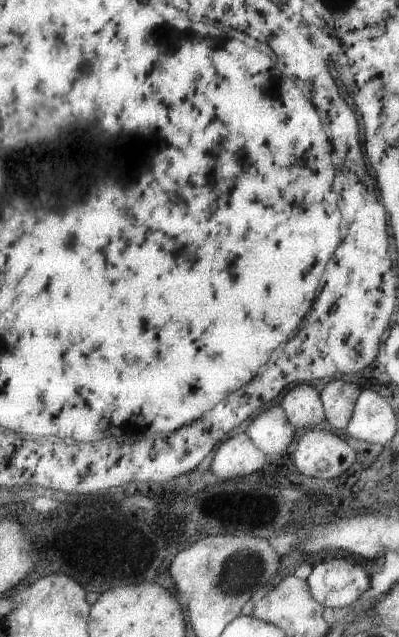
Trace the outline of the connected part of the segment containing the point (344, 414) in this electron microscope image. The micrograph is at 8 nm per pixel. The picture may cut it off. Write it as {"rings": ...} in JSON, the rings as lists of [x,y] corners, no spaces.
{"rings":[[[343,380],[329,382],[321,391],[325,412],[328,414],[329,424],[333,428],[345,430],[352,418],[359,396],[359,386],[347,384]]]}

